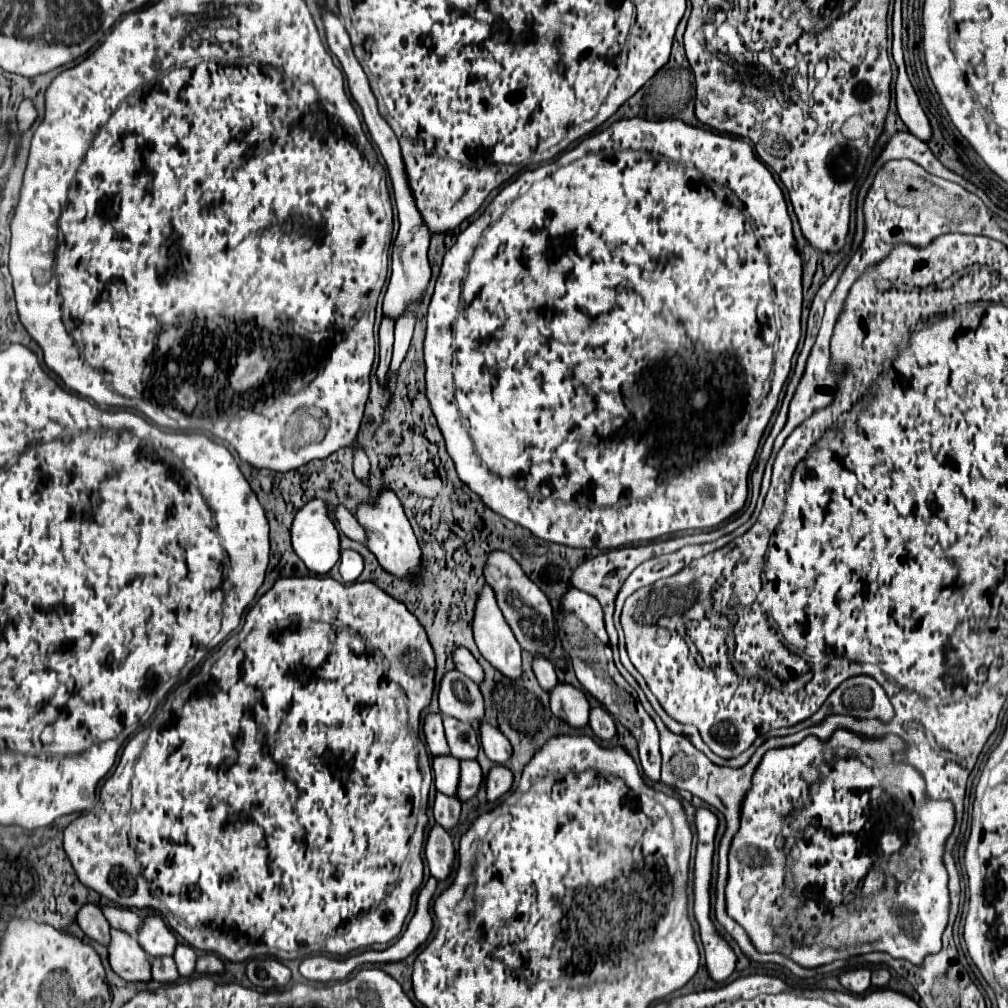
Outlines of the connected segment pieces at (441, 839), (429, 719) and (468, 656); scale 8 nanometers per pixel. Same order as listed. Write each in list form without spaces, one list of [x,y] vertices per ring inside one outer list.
[[[438,823],[428,831],[428,839],[424,845],[424,857],[428,861],[430,873],[438,881],[450,875],[452,863],[454,863],[454,845],[452,845],[452,837],[448,835],[448,831]]]
[[[428,713],[424,717],[424,737],[426,737],[426,747],[432,755],[448,755],[450,753],[450,749],[446,745],[446,737],[444,737],[442,717],[438,713]]]
[[[456,647],[454,651],[452,651],[452,661],[454,661],[454,665],[456,665],[456,669],[460,671],[460,673],[464,673],[466,677],[470,677],[472,681],[476,681],[476,683],[480,683],[484,677],[484,673],[482,673],[482,667],[478,665],[478,661],[472,657],[472,653],[466,649],[466,647]]]

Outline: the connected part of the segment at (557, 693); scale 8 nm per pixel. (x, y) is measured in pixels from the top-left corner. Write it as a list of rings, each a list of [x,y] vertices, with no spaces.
[[[558,683],[548,691],[550,695],[550,711],[566,721],[572,727],[584,727],[588,725],[590,715],[590,703],[586,695],[568,683]]]

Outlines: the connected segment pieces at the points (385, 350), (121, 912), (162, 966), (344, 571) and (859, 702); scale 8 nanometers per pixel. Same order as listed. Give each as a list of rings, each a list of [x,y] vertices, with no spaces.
[[[382,317],[380,323],[380,365],[378,365],[378,379],[384,381],[388,367],[390,367],[390,359],[392,359],[392,345],[394,345],[394,319],[390,317]]]
[[[102,905],[102,913],[104,913],[104,917],[108,919],[110,927],[120,929],[120,931],[126,931],[126,933],[130,933],[132,937],[138,935],[142,919],[140,919],[134,911],[130,911],[130,909],[120,909],[120,907],[112,907],[112,905]]]
[[[162,957],[162,959],[150,959],[150,971],[152,971],[152,979],[158,983],[172,983],[176,981],[180,975],[176,971],[174,959],[172,957]]]
[[[348,549],[342,553],[340,557],[340,575],[342,575],[342,581],[344,583],[354,583],[358,579],[358,575],[362,573],[364,569],[364,561],[362,561],[362,555]]]
[[[860,675],[844,681],[836,691],[832,691],[824,707],[818,709],[818,713],[814,713],[810,719],[794,727],[780,729],[778,733],[780,735],[786,735],[782,731],[796,733],[800,729],[812,727],[814,723],[822,723],[822,719],[826,719],[828,715],[848,715],[848,713],[854,719],[880,719],[882,723],[888,723],[894,717],[894,709],[884,689],[872,677]]]

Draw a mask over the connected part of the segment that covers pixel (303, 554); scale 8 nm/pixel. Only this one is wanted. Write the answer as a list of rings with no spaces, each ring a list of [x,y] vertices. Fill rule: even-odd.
[[[312,499],[304,507],[296,511],[294,523],[292,523],[292,549],[294,553],[304,561],[304,565],[314,573],[314,575],[326,575],[338,561],[340,557],[340,543],[338,543],[338,531],[336,525],[326,511],[326,505],[322,499]]]

